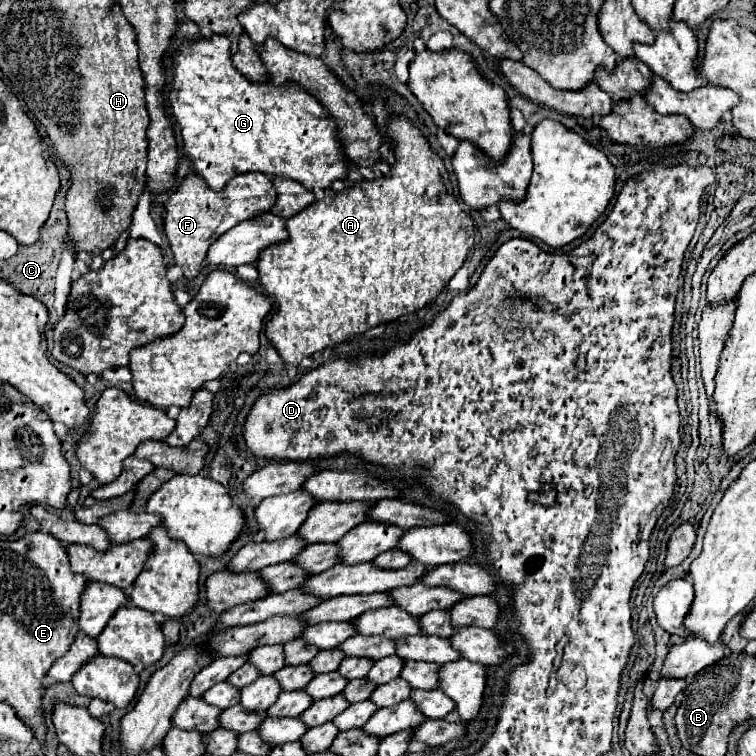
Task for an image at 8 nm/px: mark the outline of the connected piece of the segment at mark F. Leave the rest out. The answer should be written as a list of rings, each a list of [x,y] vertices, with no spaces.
[[[248,172],[234,176],[222,192],[216,192],[210,190],[210,186],[200,176],[192,174],[180,184],[178,190],[170,192],[170,200],[166,204],[164,230],[170,240],[174,260],[188,280],[194,280],[200,274],[210,244],[216,242],[224,232],[228,232],[244,220],[256,218],[272,210],[272,206],[276,204],[276,188],[272,180],[274,178],[268,174]]]

